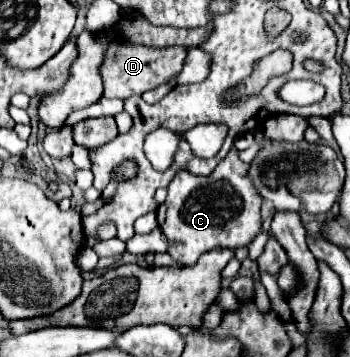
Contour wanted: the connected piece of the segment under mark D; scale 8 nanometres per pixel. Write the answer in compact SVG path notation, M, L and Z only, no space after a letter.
M110 40L100 68L102 82L104 82L104 96L126 100L130 96L142 96L146 90L152 90L160 84L174 80L174 76L178 76L178 72L182 70L182 60L186 58L186 52L188 50L182 46L148 48L148 46Z

